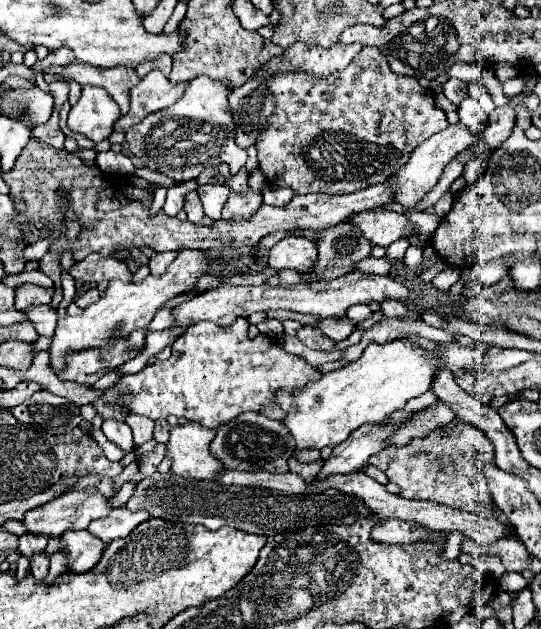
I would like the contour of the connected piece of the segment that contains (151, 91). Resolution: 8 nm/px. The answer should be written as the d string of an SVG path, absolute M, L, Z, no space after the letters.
M151 70L137 86L129 90L131 108L115 124L115 132L125 132L129 126L141 122L147 114L169 108L183 94L187 82L171 84L159 70Z

